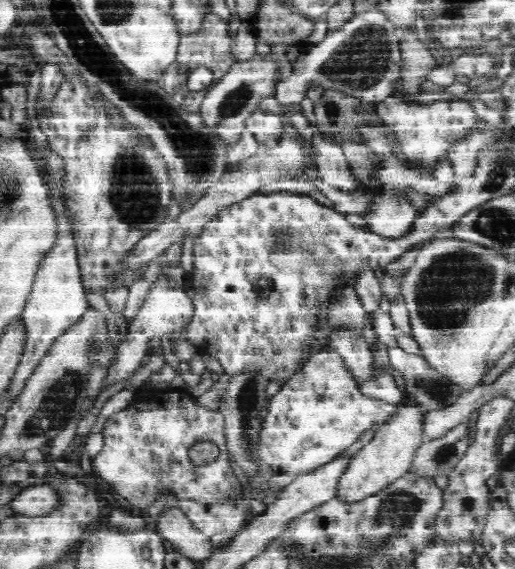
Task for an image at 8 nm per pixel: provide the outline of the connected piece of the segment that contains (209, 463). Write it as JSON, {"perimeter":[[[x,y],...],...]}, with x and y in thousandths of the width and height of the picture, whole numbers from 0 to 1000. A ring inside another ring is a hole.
{"perimeter":[[[330,687],[326,691],[303,691],[295,694],[291,701],[283,705],[272,705],[249,719],[237,719],[229,726],[217,726],[204,743],[206,754],[202,754],[202,784],[196,793],[183,801],[179,808],[179,817],[186,828],[188,835],[198,849],[210,845],[210,852],[217,852],[217,859],[225,859],[225,866],[233,866],[233,872],[245,873],[264,895],[283,895],[287,888],[293,888],[303,880],[303,873],[318,863],[350,873],[350,877],[369,877],[369,880],[388,882],[388,884],[419,884],[419,882],[450,882],[454,877],[468,875],[472,868],[472,858],[462,847],[462,842],[454,835],[454,828],[447,819],[445,793],[441,789],[441,777],[437,766],[437,743],[435,729],[429,728],[429,721],[416,721],[416,726],[400,722],[396,714],[388,715],[365,691],[357,687]]]}

